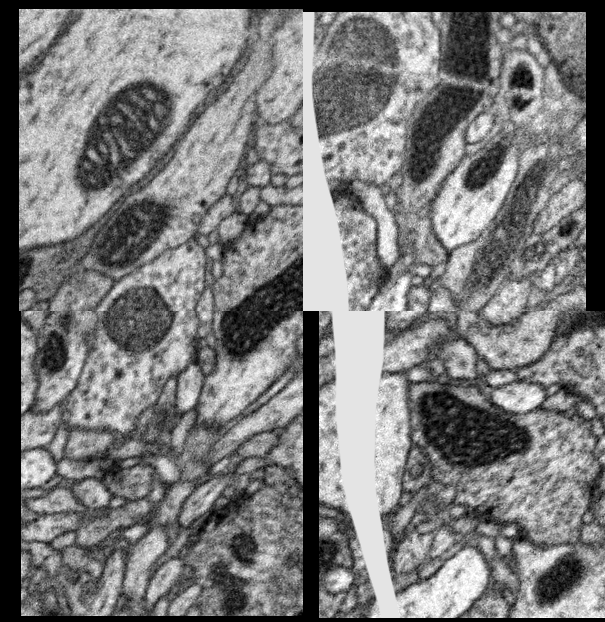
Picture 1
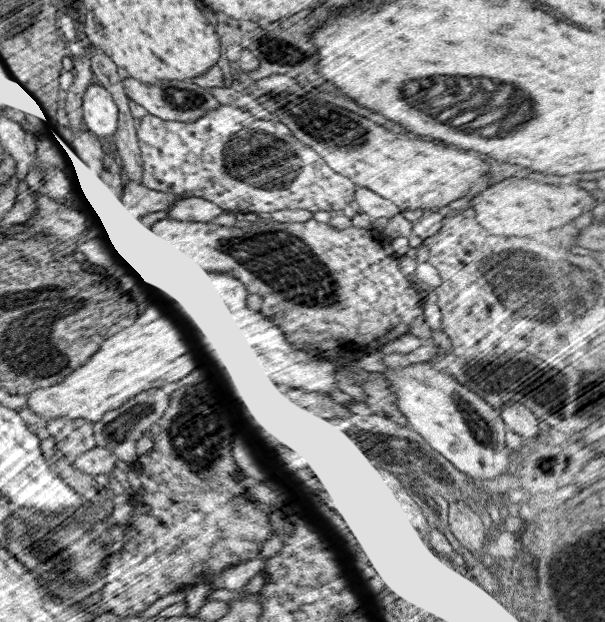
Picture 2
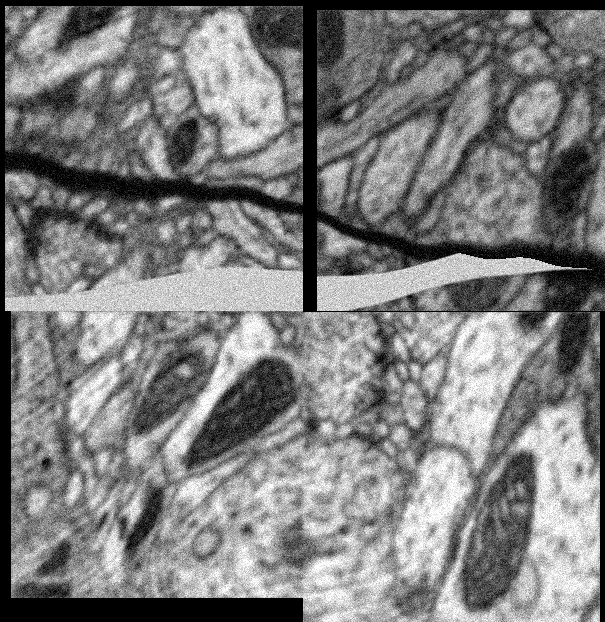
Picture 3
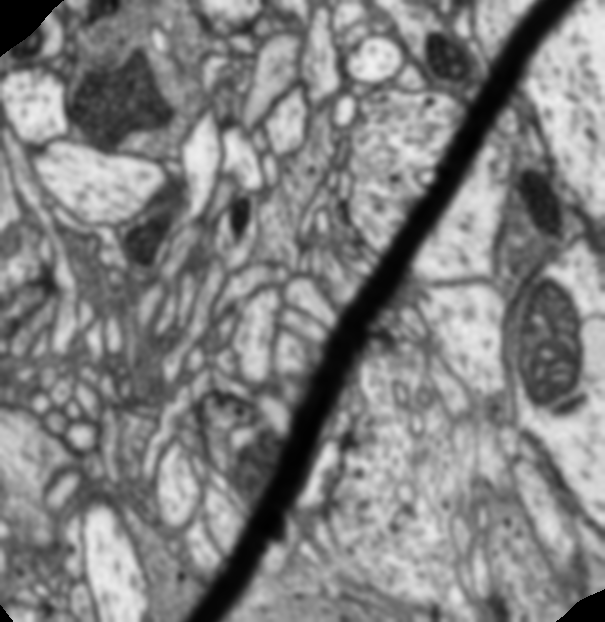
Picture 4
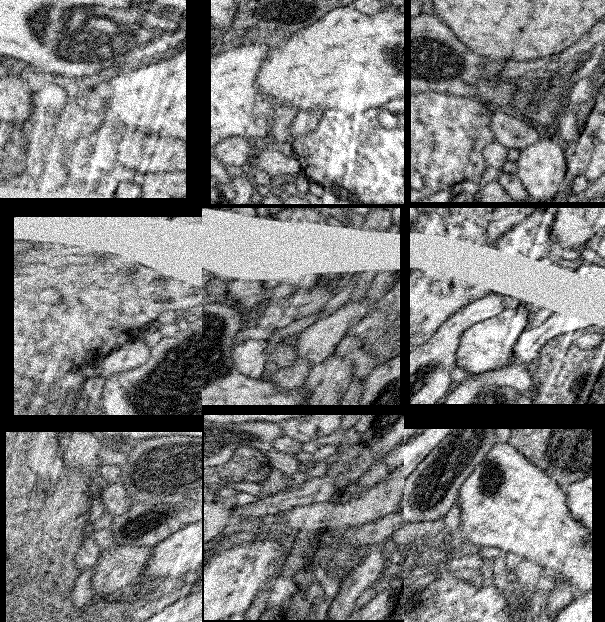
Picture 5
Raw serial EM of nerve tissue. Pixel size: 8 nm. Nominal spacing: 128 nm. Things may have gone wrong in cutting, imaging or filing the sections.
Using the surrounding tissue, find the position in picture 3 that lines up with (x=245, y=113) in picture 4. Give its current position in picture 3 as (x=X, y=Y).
(x=383, y=103)

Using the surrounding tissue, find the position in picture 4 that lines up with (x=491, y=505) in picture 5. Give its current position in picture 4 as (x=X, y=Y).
(x=98, y=192)

